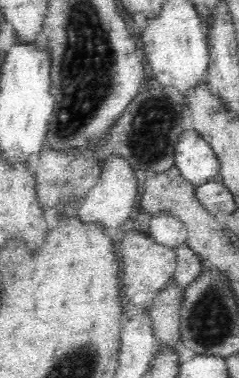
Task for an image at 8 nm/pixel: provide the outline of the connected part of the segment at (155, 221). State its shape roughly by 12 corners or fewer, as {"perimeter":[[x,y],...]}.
{"perimeter":[[170,209],[156,211],[147,230],[158,243],[187,240],[188,227]]}

